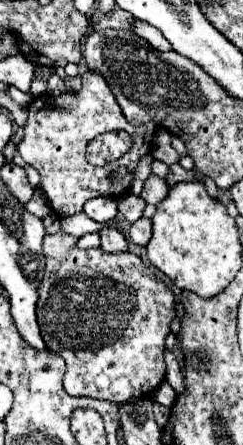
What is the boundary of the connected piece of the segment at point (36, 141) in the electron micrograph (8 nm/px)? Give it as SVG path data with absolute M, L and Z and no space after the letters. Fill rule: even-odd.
M88 69L82 75L82 89L78 93L64 93L60 97L42 97L44 109L40 109L40 97L36 97L28 105L28 123L24 127L24 137L18 145L18 153L22 159L32 165L40 173L40 187L44 195L48 197L50 207L58 215L74 215L82 211L82 205L92 199L92 197L122 197L134 179L132 169L138 165L140 157L150 153L152 149L152 139L154 139L154 129L140 125L134 127L130 125L122 111L120 105L116 103L116 97L112 95L110 87L106 85L104 77L98 71ZM122 129L128 131L134 139L134 147L118 159L118 163L110 163L106 167L94 167L86 161L84 153L88 143L106 131ZM118 167L126 167L128 173L124 179L112 183L112 173Z

